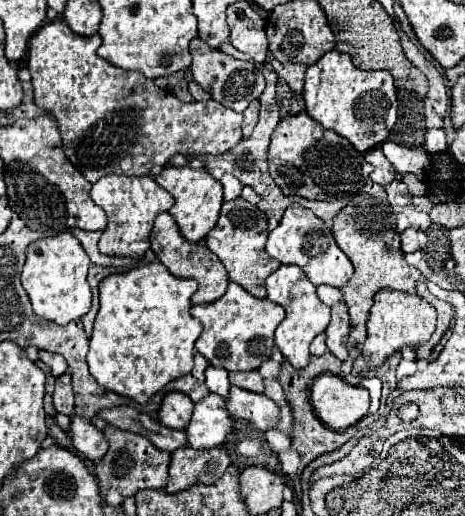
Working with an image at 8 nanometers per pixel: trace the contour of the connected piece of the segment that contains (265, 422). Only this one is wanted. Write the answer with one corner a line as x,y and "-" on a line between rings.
232,386
226,406
234,418
244,418
262,432
266,432
270,424
278,424
278,406
266,394
246,392
238,386

